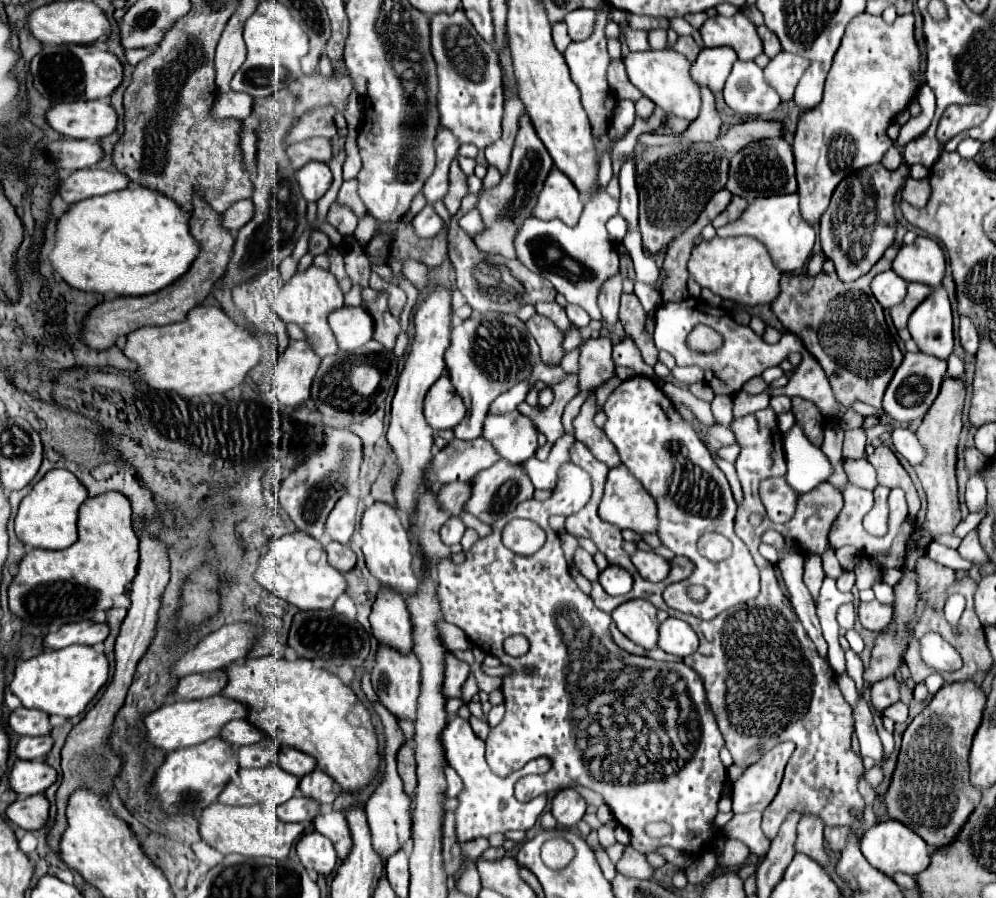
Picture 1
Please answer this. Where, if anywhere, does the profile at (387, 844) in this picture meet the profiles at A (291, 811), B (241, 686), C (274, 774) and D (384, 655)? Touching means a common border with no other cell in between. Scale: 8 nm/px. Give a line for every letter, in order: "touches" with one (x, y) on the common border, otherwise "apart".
A: apart
B: touches (381, 751)
C: apart
D: touches (388, 709)

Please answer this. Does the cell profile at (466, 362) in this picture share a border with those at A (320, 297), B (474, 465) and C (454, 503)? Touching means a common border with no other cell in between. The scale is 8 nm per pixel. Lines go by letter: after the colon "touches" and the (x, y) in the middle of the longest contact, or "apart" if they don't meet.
A: apart
B: touches (467, 440)
C: apart

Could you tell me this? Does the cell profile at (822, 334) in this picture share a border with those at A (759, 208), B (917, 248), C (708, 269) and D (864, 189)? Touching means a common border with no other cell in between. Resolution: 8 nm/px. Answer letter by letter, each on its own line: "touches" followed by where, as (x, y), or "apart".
A: touches (793, 273)
B: touches (895, 256)
C: touches (779, 289)
D: touches (863, 274)

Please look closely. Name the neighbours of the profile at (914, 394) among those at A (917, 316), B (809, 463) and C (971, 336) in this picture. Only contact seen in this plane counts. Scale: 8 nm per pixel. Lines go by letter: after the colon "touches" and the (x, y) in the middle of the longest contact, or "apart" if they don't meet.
A: touches (933, 355)
B: apart
C: apart

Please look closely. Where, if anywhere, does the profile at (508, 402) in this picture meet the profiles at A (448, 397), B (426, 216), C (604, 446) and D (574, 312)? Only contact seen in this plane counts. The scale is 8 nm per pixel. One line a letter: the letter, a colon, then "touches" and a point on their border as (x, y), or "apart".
A: apart
B: apart
C: apart
D: apart

